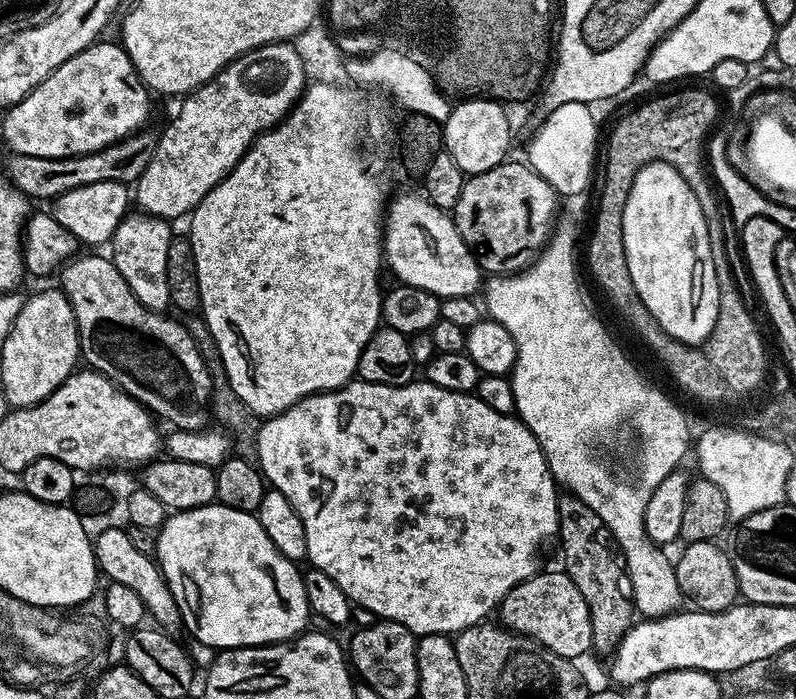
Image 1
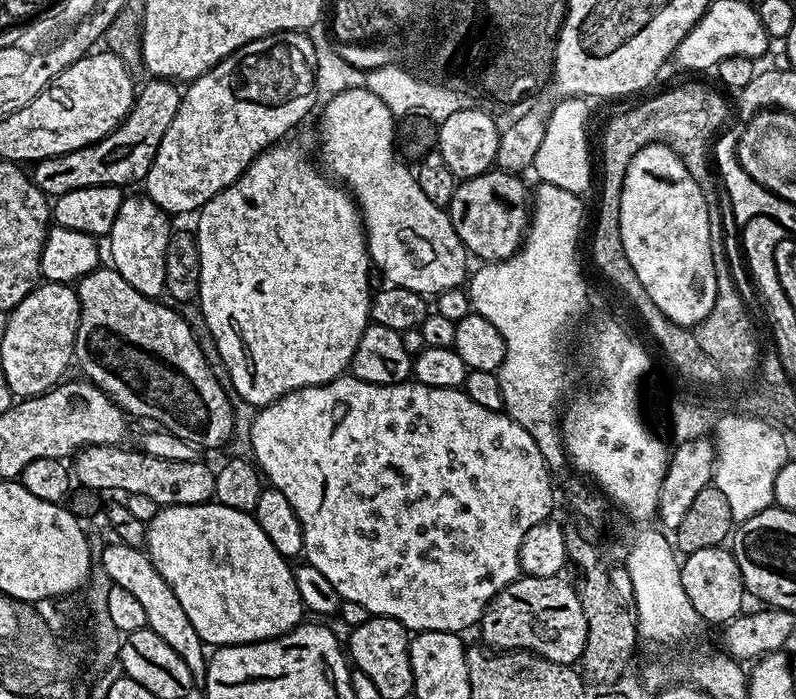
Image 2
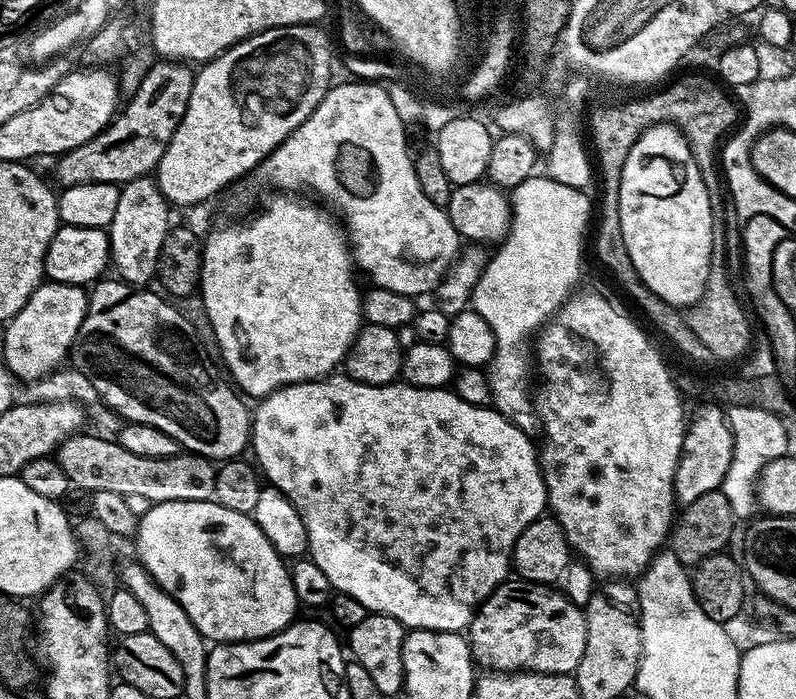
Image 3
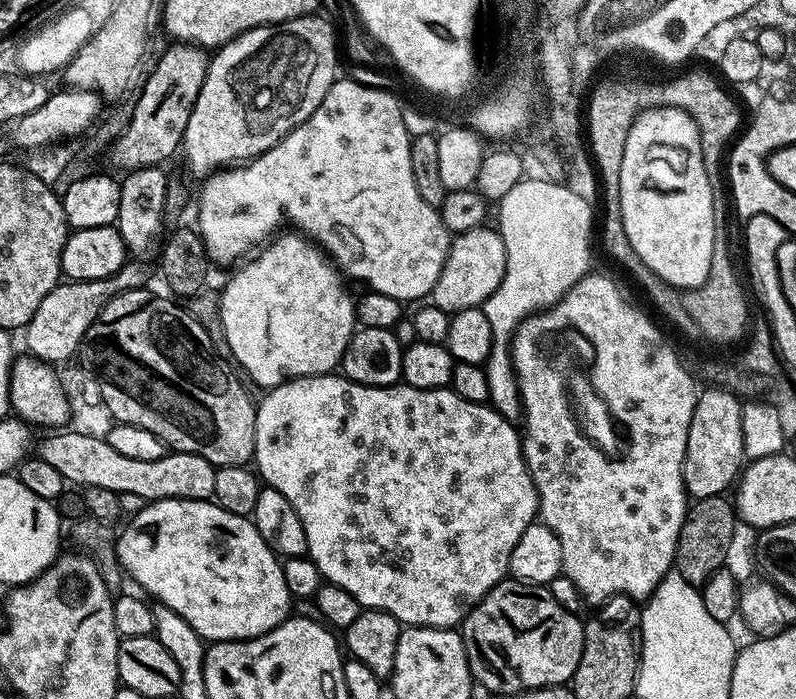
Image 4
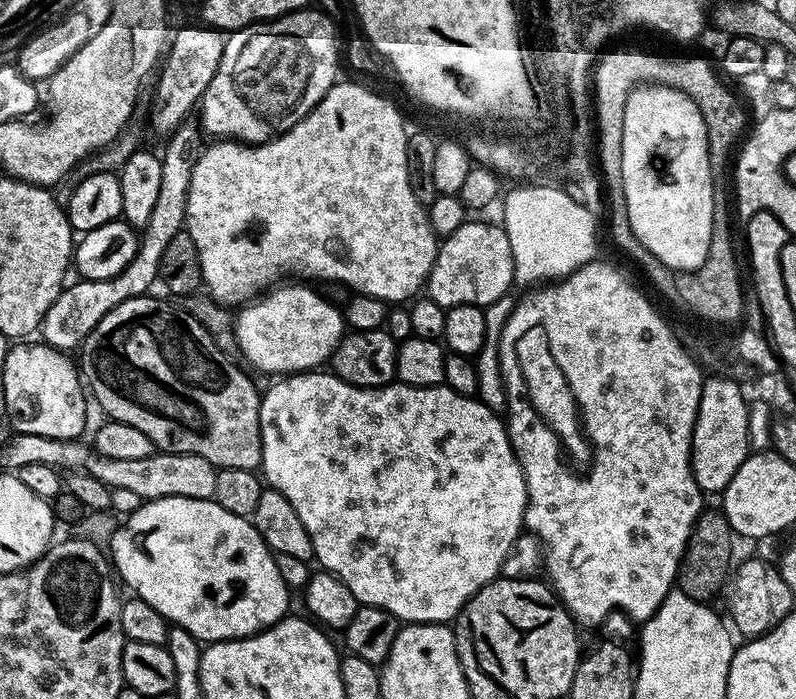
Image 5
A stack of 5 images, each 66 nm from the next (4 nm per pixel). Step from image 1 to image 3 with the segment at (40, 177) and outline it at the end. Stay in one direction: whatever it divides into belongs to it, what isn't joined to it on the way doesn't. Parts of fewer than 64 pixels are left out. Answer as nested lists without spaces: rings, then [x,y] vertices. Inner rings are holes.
[[[161,59],[142,81],[134,98],[123,105],[122,111],[108,127],[101,130],[90,142],[65,152],[55,161],[50,180],[57,189],[63,190],[79,184],[115,184],[123,186],[134,178],[152,176],[160,165],[162,154],[174,130],[186,114],[190,102],[190,90],[196,77],[187,63]]]

